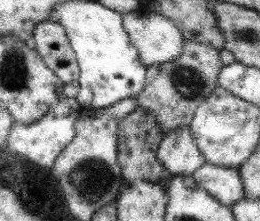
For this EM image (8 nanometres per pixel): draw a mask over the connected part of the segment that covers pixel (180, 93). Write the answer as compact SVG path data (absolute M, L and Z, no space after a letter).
M184 39L184 51L176 61L147 68L145 86L137 97L137 106L155 116L155 122L164 134L182 126L189 127L199 104L218 86L218 77L223 66L219 50Z

